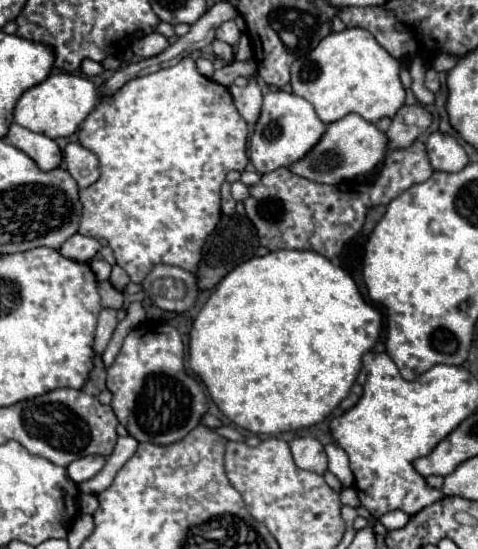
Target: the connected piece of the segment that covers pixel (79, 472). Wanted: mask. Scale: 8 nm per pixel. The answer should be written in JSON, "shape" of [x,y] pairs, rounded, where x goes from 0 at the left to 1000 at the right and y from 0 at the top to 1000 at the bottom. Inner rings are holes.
{"shape":[[[188,829],[188,832],[172,832],[163,840],[151,840],[142,851],[138,851],[138,862],[142,869],[167,883],[172,876],[184,876],[188,869],[197,869],[209,854],[218,851],[218,832],[205,832],[205,829]]]}

